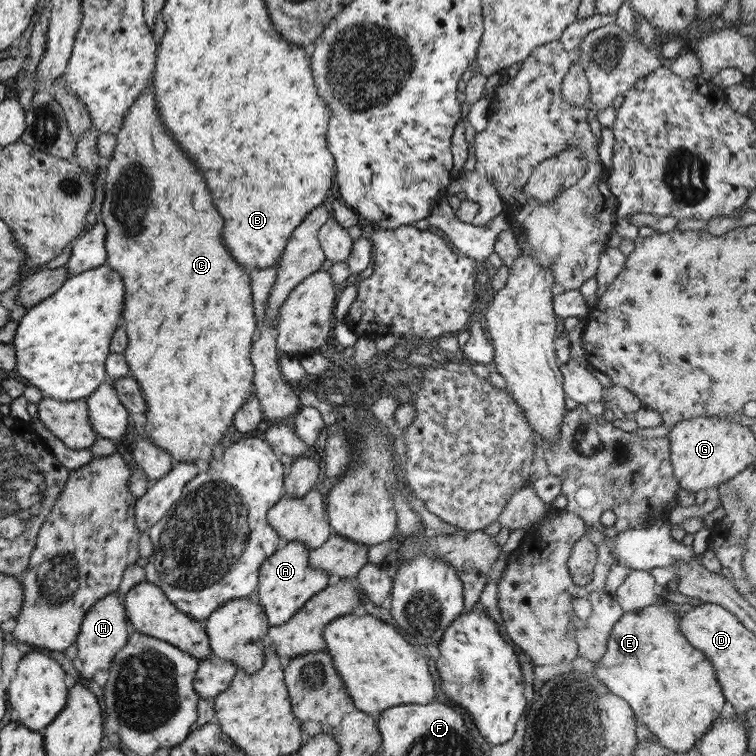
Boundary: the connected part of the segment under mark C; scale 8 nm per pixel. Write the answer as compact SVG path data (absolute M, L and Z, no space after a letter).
M153 76L141 91L141 94L129 106L122 118L119 130L115 135L115 146L112 154L106 159L105 182L103 186L103 201L101 202L101 222L105 225L105 264L115 270L121 276L121 284L125 286L125 298L121 311L121 324L127 332L127 350L122 352L125 362L142 392L145 406L144 416L147 422L142 426L141 433L151 439L157 447L162 448L173 460L173 462L192 462L197 464L208 464L212 461L211 449L216 442L232 426L233 415L239 406L245 404L245 398L253 391L252 376L254 373L249 353L250 345L256 337L256 320L254 319L254 307L252 306L251 285L246 270L237 266L233 258L229 258L229 252L221 244L221 228L223 220L213 208L211 194L205 186L205 180L197 166L187 158L187 154L179 148L179 144L165 130L159 113L154 105Z

